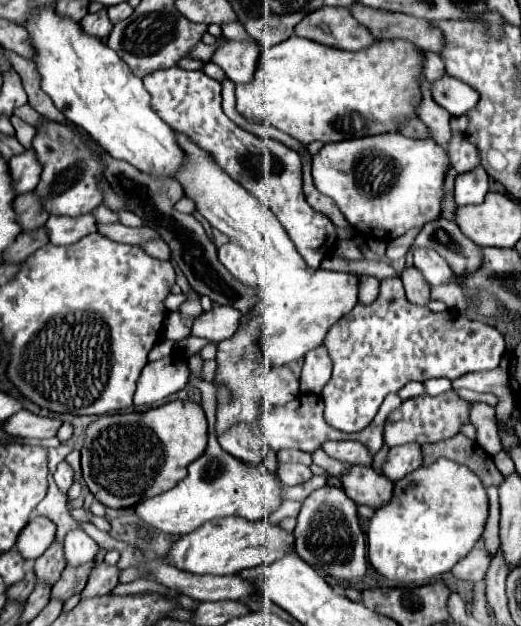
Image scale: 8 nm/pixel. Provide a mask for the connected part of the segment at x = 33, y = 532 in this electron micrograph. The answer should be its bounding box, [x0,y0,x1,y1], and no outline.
[16,517,56,559]

